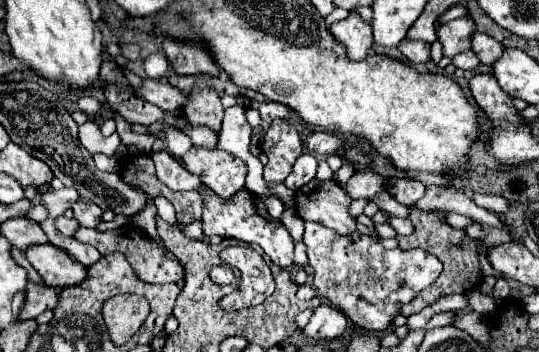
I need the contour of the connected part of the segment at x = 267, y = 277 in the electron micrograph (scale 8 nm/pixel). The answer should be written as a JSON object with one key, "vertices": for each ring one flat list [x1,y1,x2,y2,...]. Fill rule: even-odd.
{"vertices":[[226,247,220,259,242,271,240,289,224,295,220,307,226,311,240,311,264,303,274,293,274,277,266,261,252,247]]}

